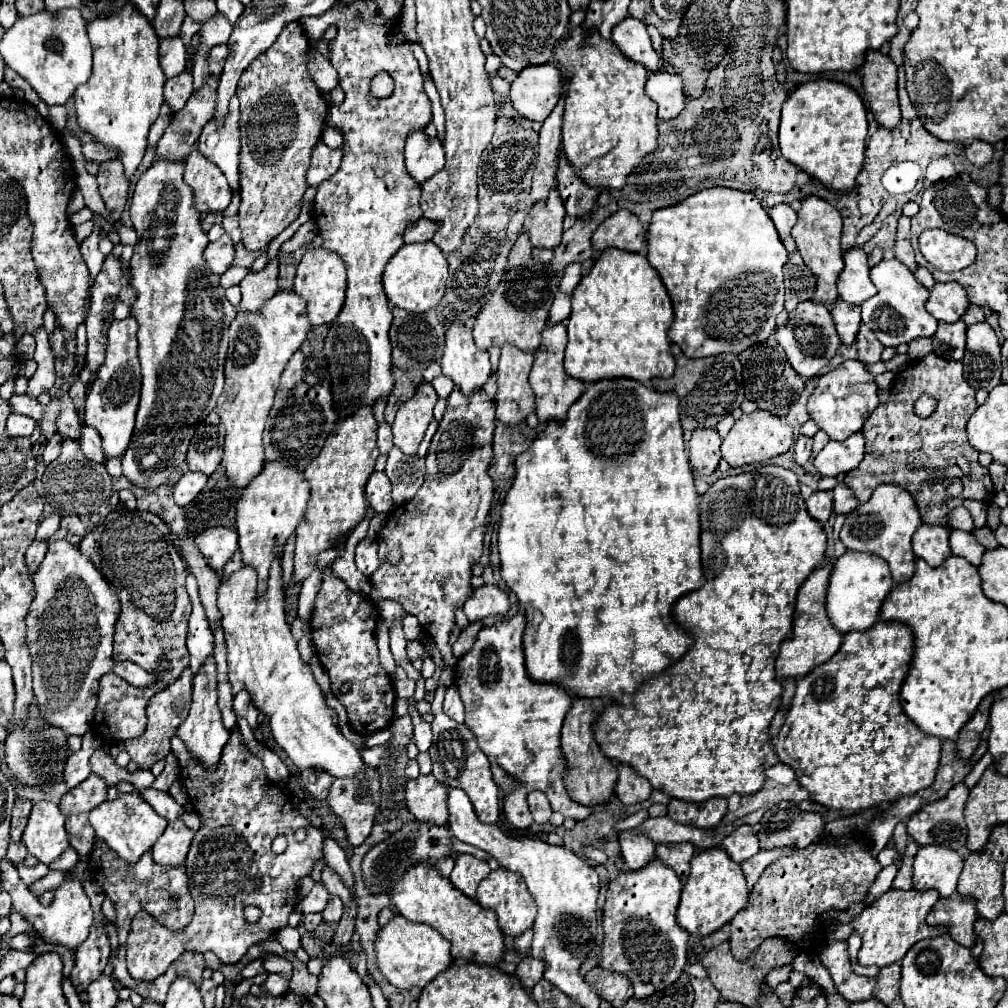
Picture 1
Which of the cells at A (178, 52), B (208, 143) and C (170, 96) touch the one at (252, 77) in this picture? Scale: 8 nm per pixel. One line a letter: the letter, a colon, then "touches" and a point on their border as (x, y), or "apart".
A: apart
B: touches (239, 141)
C: apart

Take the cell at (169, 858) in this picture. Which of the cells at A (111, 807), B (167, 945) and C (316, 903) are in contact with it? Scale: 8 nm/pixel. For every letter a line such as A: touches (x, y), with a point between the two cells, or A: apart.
A: touches (159, 837)
B: touches (188, 848)
C: apart

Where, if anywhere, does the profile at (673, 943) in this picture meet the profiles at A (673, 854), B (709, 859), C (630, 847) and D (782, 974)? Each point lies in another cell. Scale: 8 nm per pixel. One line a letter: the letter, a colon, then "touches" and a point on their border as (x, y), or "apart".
A: touches (669, 868)
B: touches (676, 912)
C: touches (640, 868)
D: apart

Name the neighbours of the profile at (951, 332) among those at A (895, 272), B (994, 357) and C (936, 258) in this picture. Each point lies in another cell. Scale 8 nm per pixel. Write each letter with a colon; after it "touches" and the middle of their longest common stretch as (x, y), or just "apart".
A: touches (935, 331)
B: touches (965, 342)
C: apart

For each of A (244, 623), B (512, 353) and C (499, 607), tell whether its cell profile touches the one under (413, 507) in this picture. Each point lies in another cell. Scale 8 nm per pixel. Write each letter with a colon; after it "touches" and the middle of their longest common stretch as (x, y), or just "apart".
A: apart
B: touches (494, 409)
C: touches (467, 599)

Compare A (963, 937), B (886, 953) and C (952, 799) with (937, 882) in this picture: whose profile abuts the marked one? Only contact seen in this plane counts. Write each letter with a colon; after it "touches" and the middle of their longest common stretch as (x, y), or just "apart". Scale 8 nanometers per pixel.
A: touches (947, 897)
B: touches (927, 889)
C: touches (942, 846)

